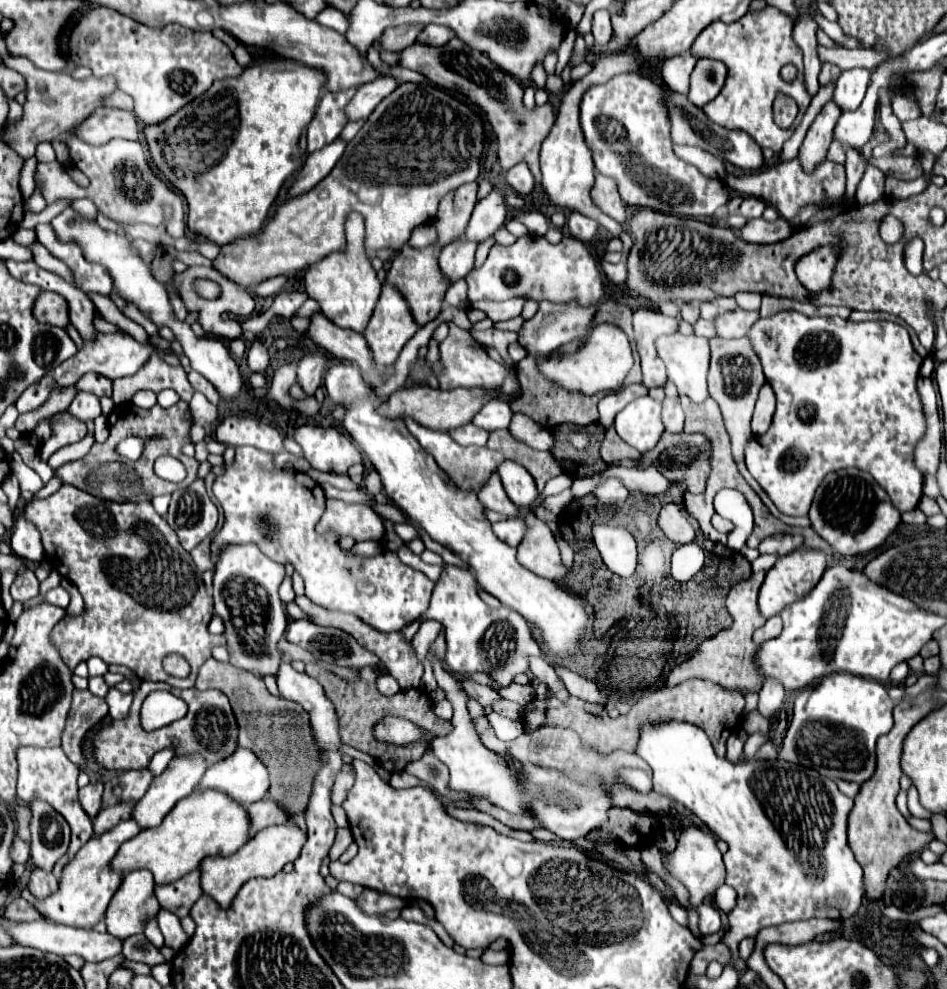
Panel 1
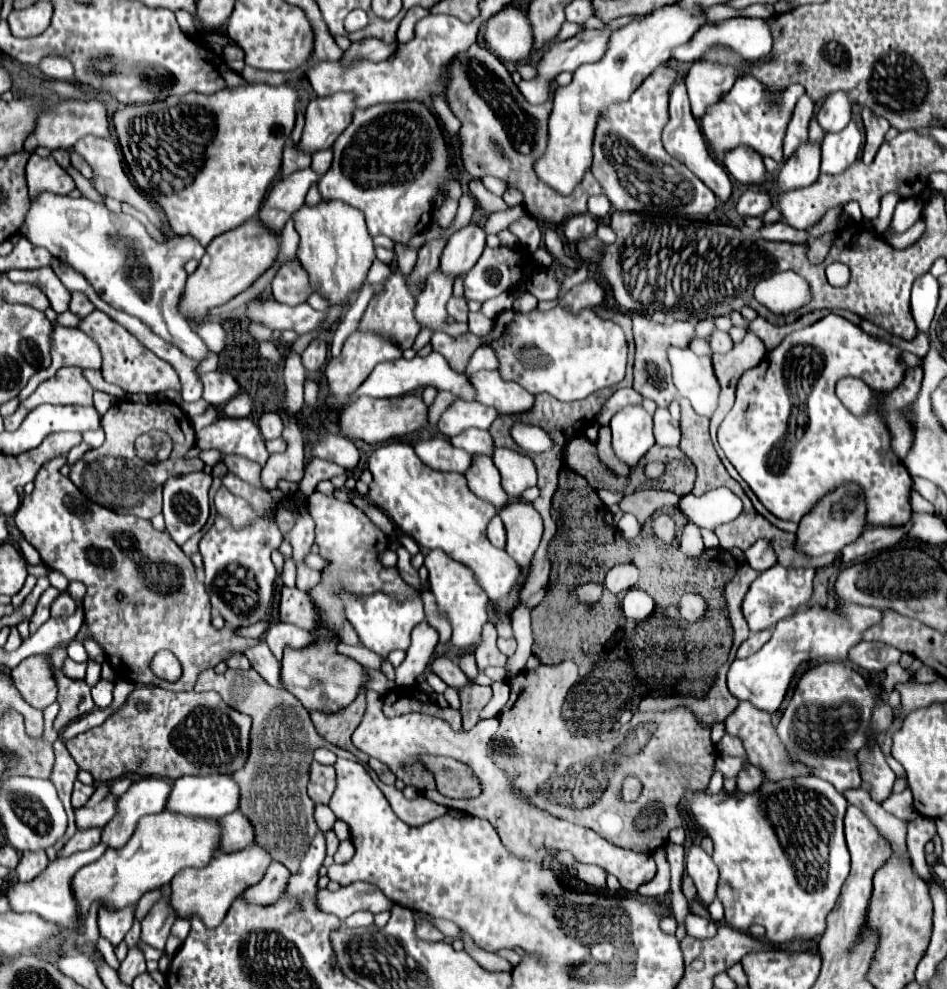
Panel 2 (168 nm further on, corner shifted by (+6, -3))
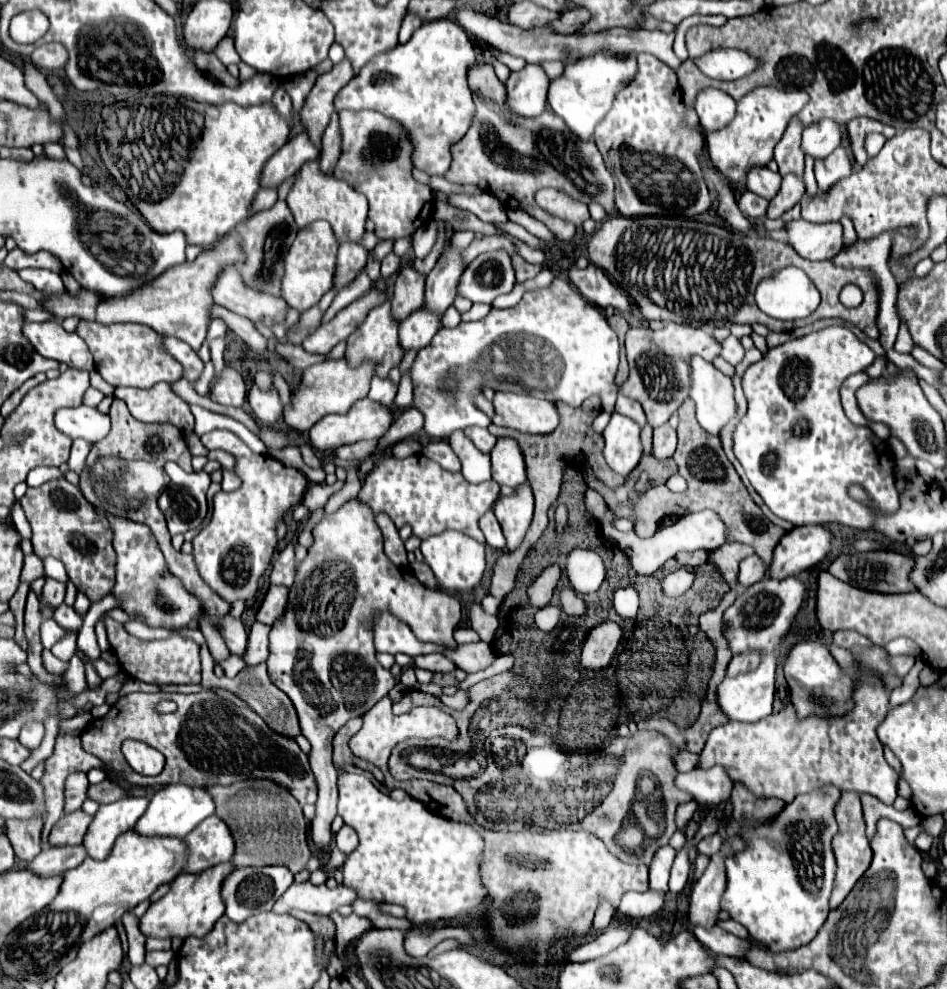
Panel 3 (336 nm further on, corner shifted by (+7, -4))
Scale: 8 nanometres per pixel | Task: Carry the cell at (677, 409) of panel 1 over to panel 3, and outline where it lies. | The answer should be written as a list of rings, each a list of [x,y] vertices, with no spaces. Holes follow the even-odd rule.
[[[662,424],[654,428],[654,456],[670,458],[676,450],[676,430],[670,424]]]

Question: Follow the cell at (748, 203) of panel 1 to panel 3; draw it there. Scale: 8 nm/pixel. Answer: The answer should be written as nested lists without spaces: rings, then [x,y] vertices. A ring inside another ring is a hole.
[[[744,192],[738,200],[738,206],[740,206],[740,212],[750,218],[750,220],[760,220],[766,216],[766,210],[768,210],[768,200],[764,200],[762,196],[754,194],[754,192]]]

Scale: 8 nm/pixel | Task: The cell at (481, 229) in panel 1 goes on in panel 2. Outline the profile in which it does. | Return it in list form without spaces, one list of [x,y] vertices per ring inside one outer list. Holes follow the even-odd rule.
[[[469,223],[467,227],[453,233],[443,249],[441,255],[441,273],[457,279],[459,275],[465,275],[481,257],[485,249],[485,233],[481,225]]]

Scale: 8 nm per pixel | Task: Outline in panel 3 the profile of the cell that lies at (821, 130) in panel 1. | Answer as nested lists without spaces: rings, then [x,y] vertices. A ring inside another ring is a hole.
[[[788,174],[782,178],[782,186],[778,190],[778,194],[770,200],[768,206],[768,218],[780,218],[782,212],[790,210],[794,204],[798,204],[802,200],[802,196],[806,194],[806,184],[804,178]]]

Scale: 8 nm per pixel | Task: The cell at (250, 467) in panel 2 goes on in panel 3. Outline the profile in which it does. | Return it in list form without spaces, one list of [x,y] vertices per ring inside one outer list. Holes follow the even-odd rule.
[[[212,450],[212,452],[208,454],[208,458],[210,458],[210,460],[218,460],[224,470],[232,470],[232,472],[236,470],[236,458],[234,458],[232,454],[224,452],[224,450]]]

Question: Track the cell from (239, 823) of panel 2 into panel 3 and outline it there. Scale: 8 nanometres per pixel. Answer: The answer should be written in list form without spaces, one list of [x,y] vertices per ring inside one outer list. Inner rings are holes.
[[[218,816],[200,822],[184,840],[190,848],[188,866],[184,868],[184,872],[198,874],[220,862],[230,862],[234,856],[232,832]]]

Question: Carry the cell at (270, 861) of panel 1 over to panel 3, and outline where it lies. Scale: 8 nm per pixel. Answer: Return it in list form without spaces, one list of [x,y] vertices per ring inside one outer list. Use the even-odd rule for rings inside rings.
[[[224,862],[218,866],[212,866],[200,874],[188,874],[182,872],[178,874],[166,896],[150,904],[146,914],[140,918],[140,928],[148,936],[158,936],[158,938],[188,938],[188,936],[204,936],[212,930],[216,920],[224,916],[224,900],[222,900],[222,884],[228,874],[232,874],[236,866],[232,862]]]

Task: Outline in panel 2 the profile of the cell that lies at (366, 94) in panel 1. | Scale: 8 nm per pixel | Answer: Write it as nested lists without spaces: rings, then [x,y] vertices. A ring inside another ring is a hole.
[[[335,93],[331,97],[313,99],[305,111],[303,135],[293,145],[309,149],[309,153],[329,149],[351,123],[353,111],[355,97],[351,93]]]

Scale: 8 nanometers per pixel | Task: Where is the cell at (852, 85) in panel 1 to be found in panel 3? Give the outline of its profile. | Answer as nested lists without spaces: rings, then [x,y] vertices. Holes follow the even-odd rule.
[[[832,118],[810,124],[802,134],[802,150],[812,158],[826,158],[836,146],[840,146],[840,142],[842,126]]]

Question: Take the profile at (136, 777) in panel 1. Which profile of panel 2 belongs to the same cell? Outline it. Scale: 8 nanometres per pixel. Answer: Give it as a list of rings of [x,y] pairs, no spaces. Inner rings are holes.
[[[99,785],[93,797],[79,809],[75,809],[75,823],[79,829],[103,827],[111,821],[117,809],[117,797],[109,793],[107,785]]]

